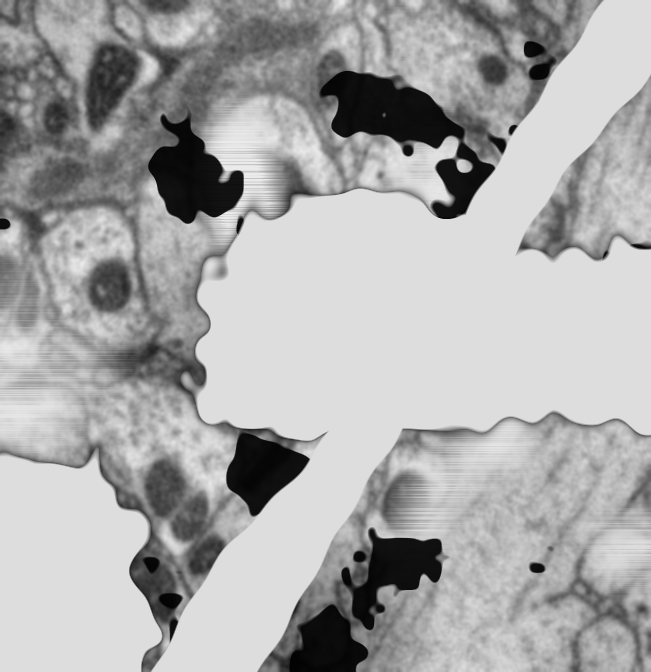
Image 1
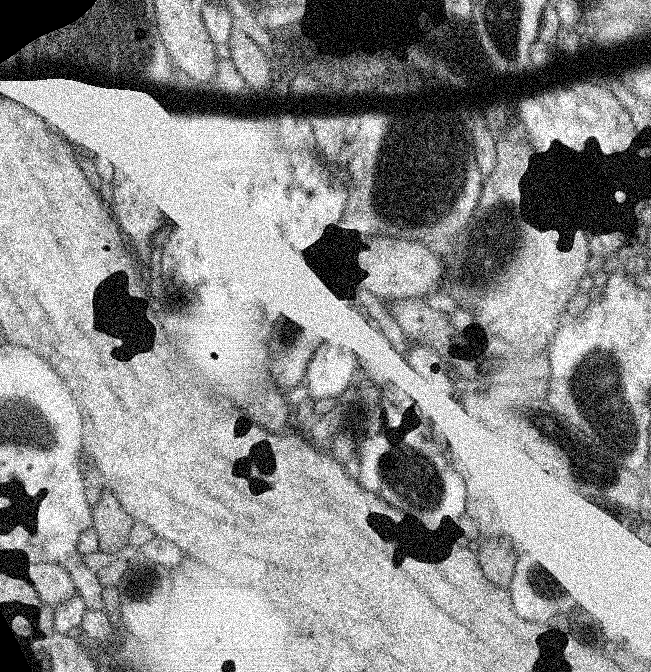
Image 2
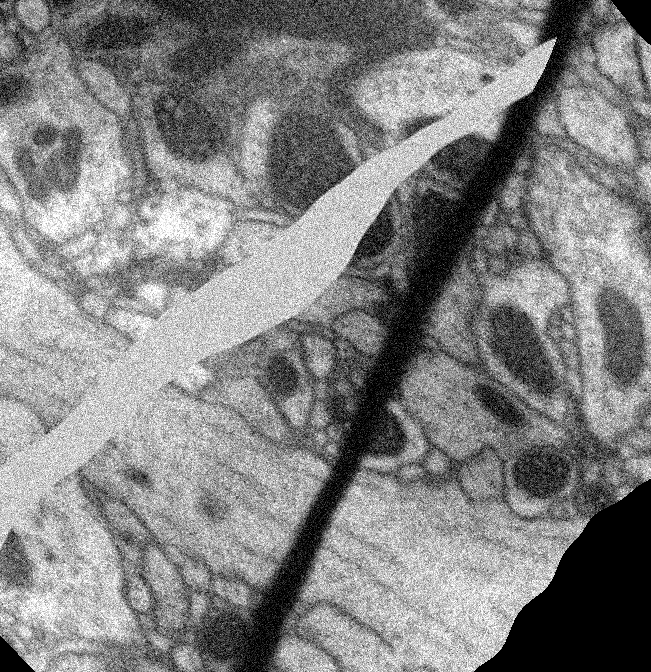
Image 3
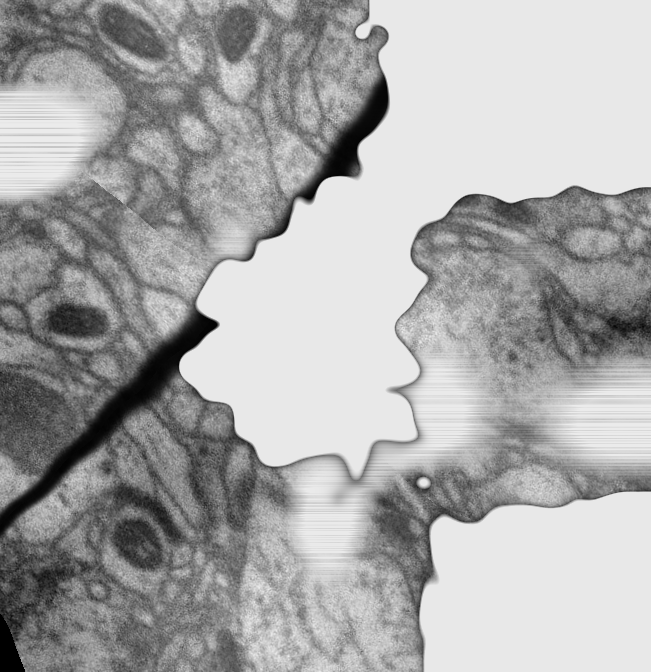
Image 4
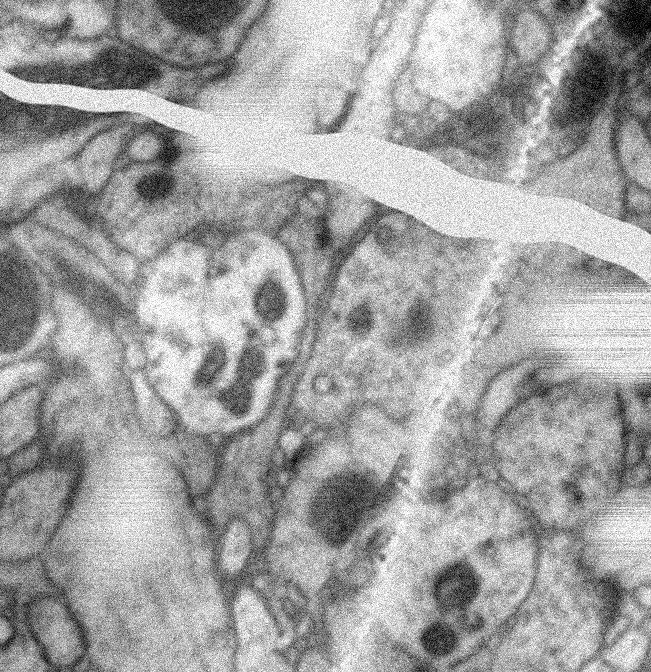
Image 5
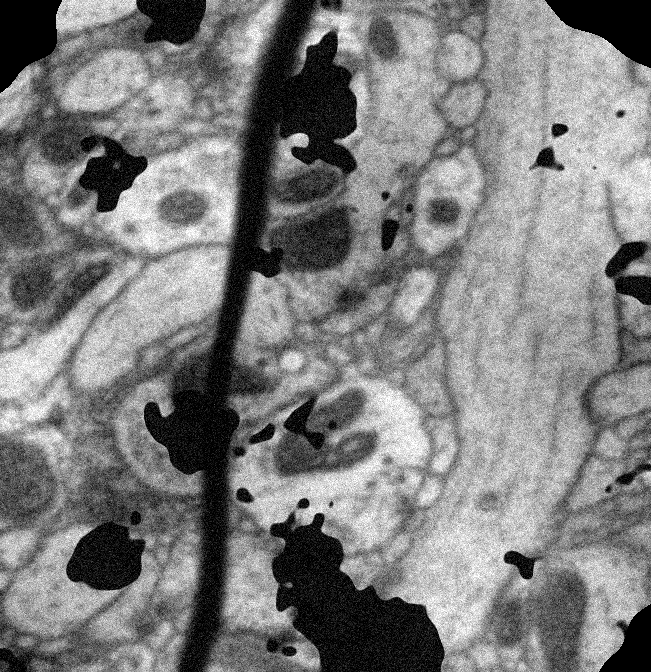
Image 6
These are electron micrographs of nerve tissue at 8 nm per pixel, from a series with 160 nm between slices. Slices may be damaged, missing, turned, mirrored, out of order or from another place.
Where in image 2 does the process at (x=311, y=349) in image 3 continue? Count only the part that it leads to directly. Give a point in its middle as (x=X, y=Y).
(x=332, y=366)

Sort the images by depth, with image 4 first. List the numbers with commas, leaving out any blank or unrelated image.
4, 5, 6, 1, 2, 3

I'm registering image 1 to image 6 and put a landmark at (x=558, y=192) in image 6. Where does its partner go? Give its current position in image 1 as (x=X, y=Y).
(x=480, y=591)

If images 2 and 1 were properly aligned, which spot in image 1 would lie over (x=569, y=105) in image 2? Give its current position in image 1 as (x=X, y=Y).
(x=92, y=215)

